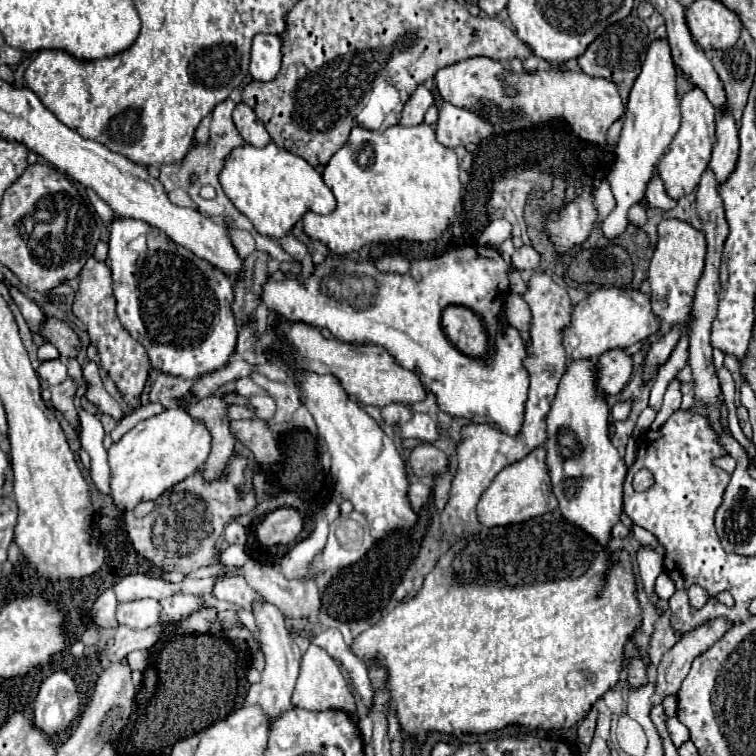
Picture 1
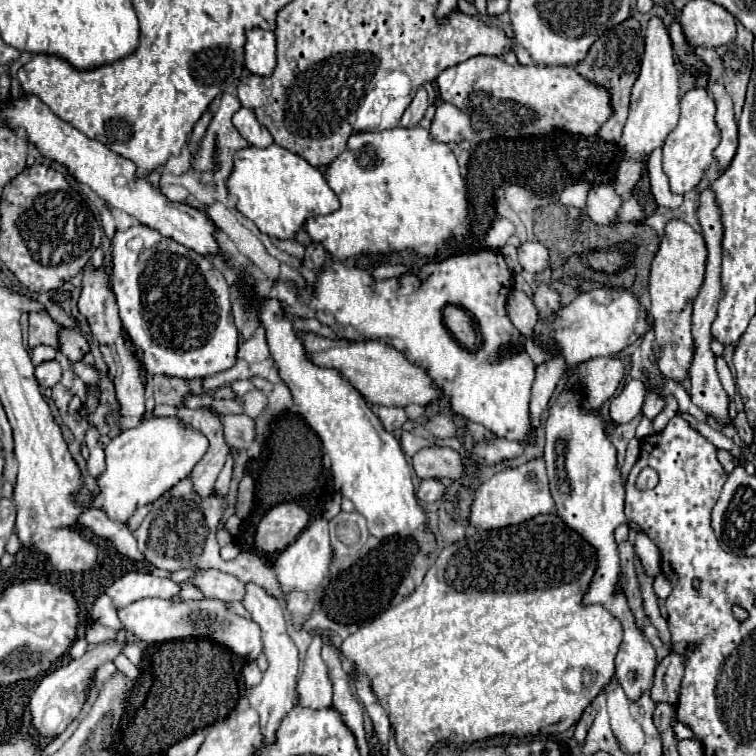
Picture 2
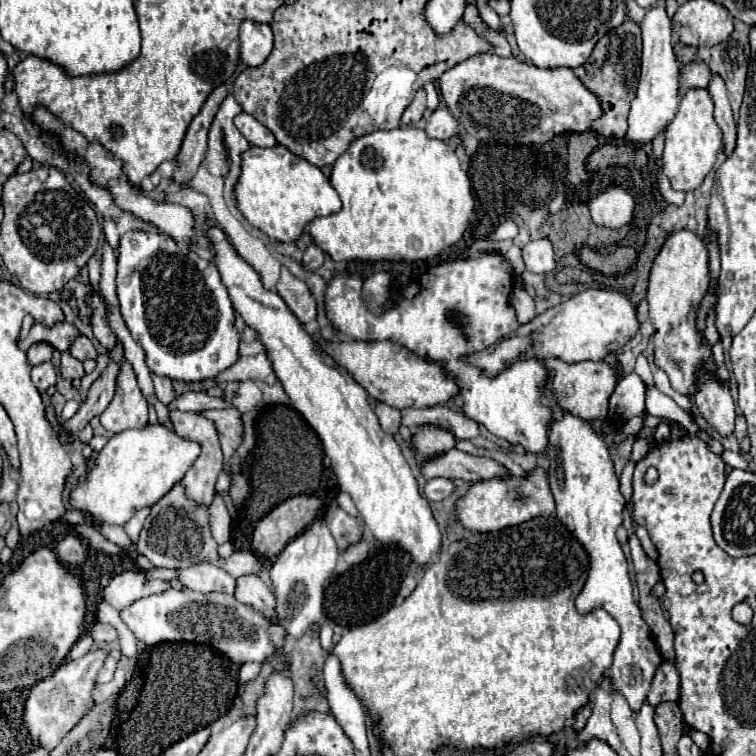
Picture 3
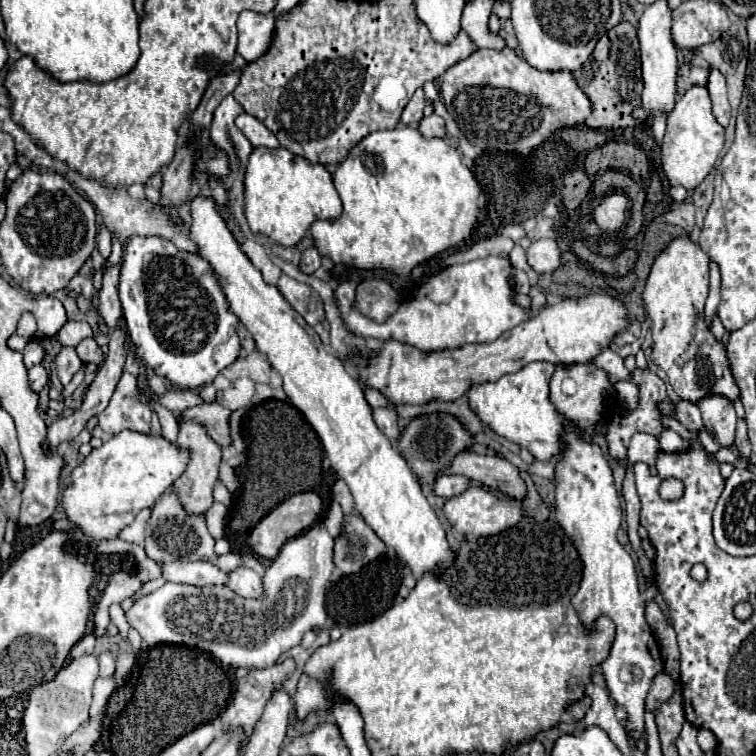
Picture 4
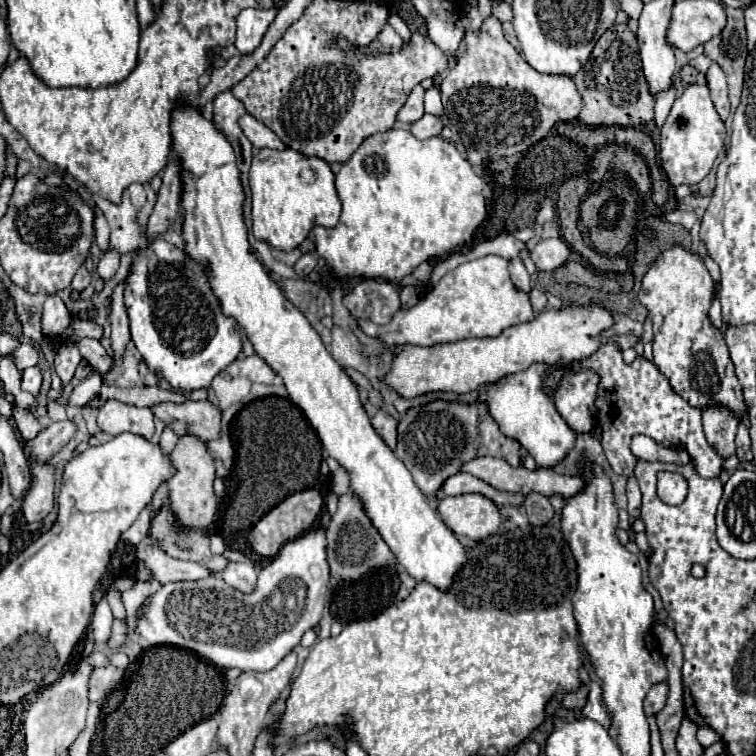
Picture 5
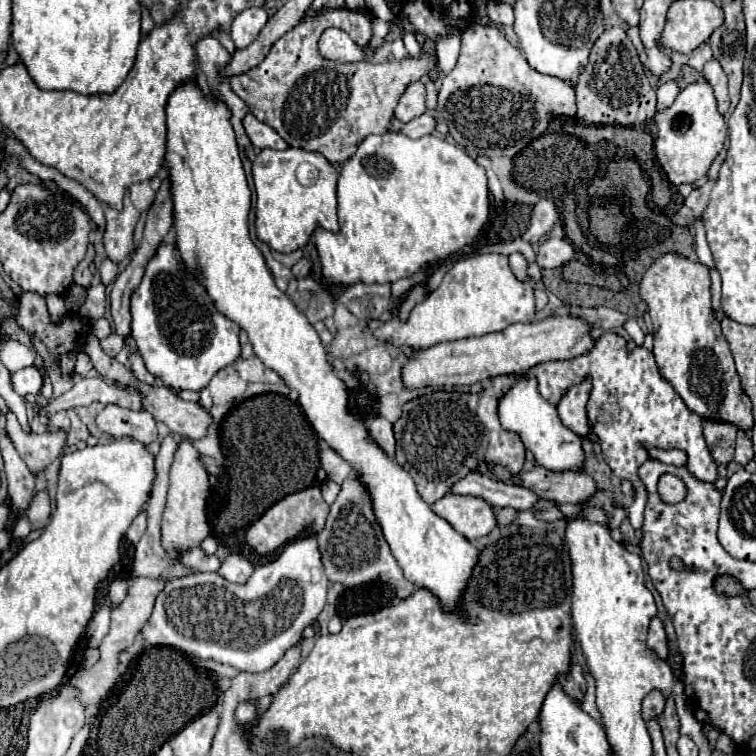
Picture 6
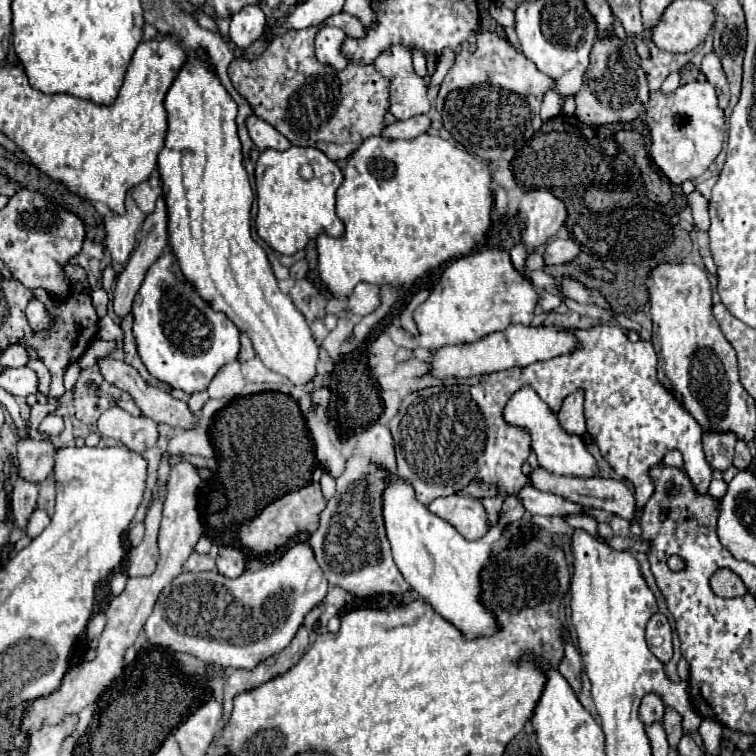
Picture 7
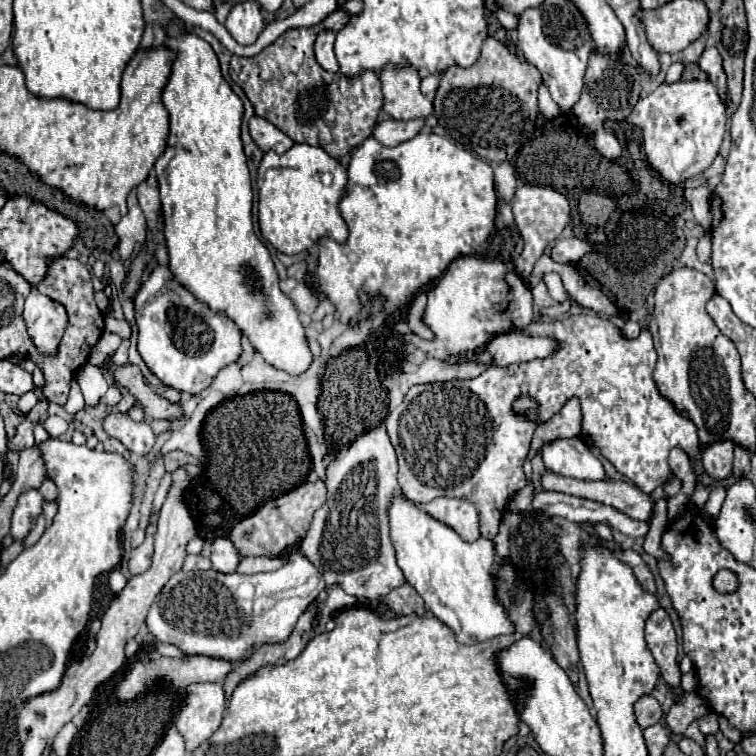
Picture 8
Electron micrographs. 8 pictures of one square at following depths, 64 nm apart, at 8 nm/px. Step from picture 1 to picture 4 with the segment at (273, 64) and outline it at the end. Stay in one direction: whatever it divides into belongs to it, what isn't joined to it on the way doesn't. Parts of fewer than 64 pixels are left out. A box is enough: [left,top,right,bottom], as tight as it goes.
[238,10,276,62]

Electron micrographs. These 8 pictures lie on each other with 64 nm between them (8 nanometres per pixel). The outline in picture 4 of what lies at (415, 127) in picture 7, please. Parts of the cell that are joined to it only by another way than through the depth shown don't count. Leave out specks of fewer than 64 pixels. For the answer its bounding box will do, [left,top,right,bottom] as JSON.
[418,114,446,138]

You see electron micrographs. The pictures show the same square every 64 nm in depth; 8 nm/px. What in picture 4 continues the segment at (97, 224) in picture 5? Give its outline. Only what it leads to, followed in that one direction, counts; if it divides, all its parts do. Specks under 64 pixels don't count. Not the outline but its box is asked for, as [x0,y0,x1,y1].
[96,226,112,258]

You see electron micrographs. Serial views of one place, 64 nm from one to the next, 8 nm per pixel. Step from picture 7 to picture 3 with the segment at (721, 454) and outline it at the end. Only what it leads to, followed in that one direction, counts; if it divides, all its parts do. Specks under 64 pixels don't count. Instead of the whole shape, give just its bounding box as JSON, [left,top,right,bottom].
[692,372,736,438]

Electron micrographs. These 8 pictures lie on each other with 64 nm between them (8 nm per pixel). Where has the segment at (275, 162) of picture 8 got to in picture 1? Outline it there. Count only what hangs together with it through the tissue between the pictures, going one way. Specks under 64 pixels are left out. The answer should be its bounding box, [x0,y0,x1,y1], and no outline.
[220,142,336,238]

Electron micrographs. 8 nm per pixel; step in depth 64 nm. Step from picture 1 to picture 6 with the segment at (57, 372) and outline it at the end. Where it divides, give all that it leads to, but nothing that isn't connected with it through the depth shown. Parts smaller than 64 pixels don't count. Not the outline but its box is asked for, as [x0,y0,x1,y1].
[10,366,42,398]

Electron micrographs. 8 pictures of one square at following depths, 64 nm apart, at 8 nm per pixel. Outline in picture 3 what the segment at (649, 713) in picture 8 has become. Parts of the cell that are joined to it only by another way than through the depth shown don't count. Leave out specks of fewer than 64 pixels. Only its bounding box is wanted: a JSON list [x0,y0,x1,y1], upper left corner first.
[646,662,680,708]

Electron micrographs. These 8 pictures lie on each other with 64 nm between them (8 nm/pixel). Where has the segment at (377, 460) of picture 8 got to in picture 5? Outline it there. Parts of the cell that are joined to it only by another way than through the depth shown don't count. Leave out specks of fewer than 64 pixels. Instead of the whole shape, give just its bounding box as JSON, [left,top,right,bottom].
[326,412,416,598]

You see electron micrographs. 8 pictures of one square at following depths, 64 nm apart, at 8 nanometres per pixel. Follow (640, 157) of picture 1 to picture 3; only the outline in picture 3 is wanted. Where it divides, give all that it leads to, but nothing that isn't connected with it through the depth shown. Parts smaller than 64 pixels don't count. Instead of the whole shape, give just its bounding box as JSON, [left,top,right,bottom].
[626,6,678,144]

